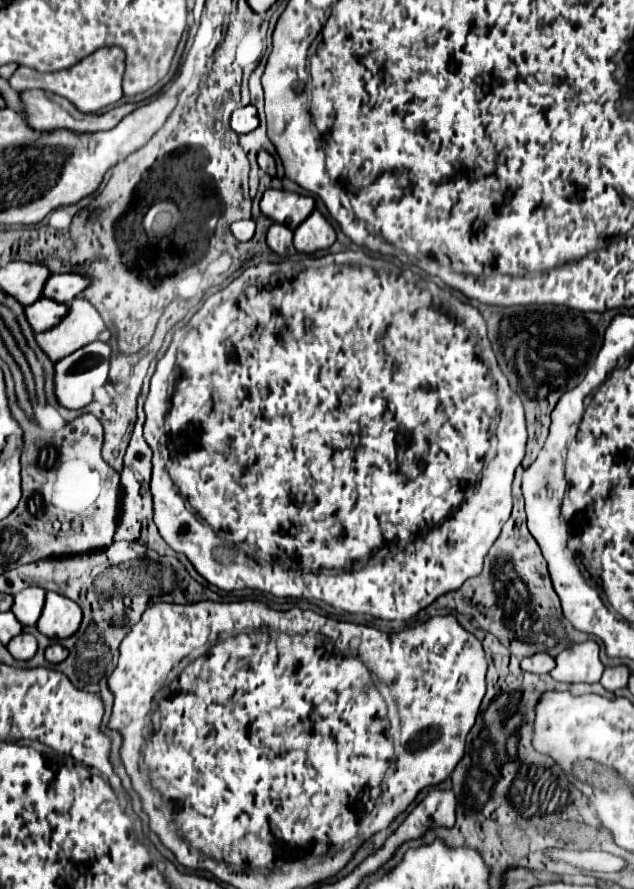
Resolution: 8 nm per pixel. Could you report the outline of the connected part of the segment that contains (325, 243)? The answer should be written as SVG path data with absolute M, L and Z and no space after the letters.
M314 209L294 231L294 247L302 253L314 253L320 249L328 249L336 239L332 225L326 217Z

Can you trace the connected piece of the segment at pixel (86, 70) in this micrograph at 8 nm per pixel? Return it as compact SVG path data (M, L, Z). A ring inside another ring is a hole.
M102 47L82 59L78 65L54 71L54 73L42 73L30 67L18 67L14 75L8 79L10 87L18 93L26 89L44 89L50 93L56 93L68 101L72 101L82 113L96 113L108 105L114 105L122 99L122 75L126 69L126 53L122 47Z

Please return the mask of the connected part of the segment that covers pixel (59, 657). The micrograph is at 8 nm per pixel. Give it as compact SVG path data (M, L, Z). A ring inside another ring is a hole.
M52 643L52 645L46 649L46 659L48 659L50 663L60 663L60 661L64 661L66 657L68 657L66 647L62 647L60 643Z

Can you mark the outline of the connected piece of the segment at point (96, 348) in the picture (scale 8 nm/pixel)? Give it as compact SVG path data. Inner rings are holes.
M94 341L78 351L74 351L70 357L64 357L56 363L56 397L60 405L68 409L82 409L94 399L94 391L98 387L104 387L108 383L108 371L110 371L110 357L112 357L112 347L110 343L104 341Z

